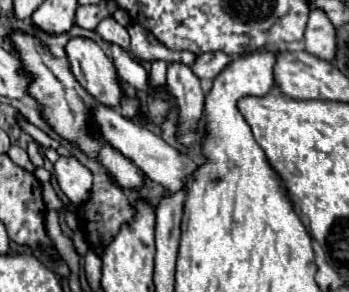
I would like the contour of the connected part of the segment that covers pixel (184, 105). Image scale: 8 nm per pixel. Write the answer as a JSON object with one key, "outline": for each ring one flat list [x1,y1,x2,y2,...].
{"outline":[[171,64,167,70,167,90,175,98,179,110,177,140,185,148,191,148,199,136,195,132,199,120,203,118,205,94,199,86,199,78,185,64]]}

